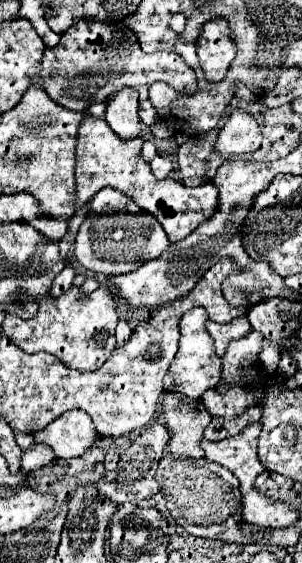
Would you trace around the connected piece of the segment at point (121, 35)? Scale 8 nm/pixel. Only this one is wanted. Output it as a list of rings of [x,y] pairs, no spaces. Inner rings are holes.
[[[80,19],[80,23],[74,23],[64,31],[64,35],[60,35],[60,43],[56,47],[44,49],[40,65],[40,75],[32,77],[32,85],[42,85],[54,103],[70,111],[84,111],[94,101],[106,101],[114,91],[118,91],[118,85],[132,85],[140,93],[140,119],[148,127],[156,117],[156,109],[148,99],[148,89],[154,81],[166,81],[186,95],[196,91],[196,75],[180,55],[170,51],[146,55],[140,49],[136,35],[132,35],[128,27],[120,27],[120,23],[112,21]]]

